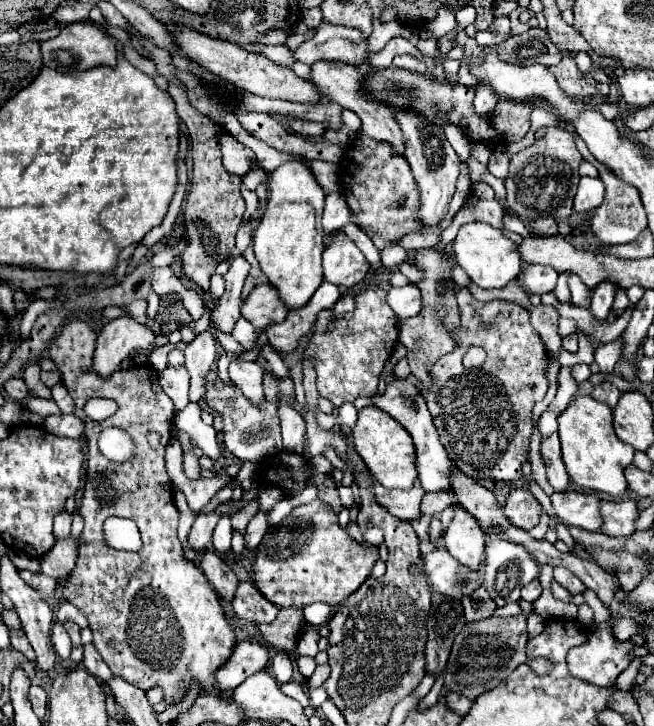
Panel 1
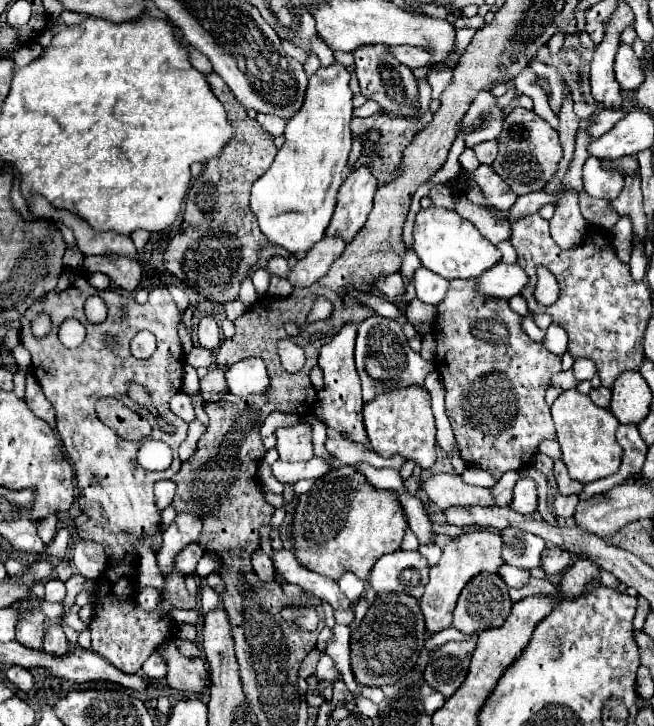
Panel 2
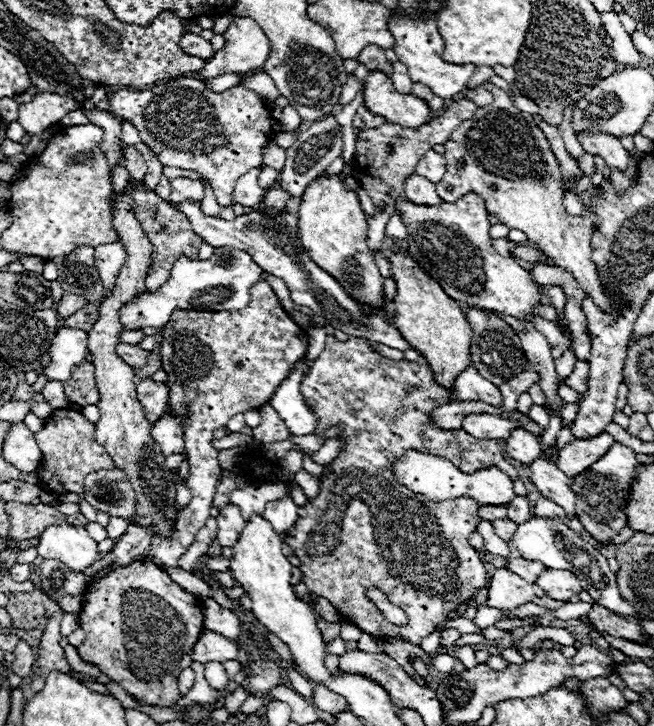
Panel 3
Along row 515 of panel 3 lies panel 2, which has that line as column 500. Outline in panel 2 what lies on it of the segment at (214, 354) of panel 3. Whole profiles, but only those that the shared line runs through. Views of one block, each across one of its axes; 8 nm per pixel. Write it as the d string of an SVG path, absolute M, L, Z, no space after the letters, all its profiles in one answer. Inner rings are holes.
M478 166L478 170L472 172L472 178L480 186L486 202L498 210L508 210L518 198L490 166Z

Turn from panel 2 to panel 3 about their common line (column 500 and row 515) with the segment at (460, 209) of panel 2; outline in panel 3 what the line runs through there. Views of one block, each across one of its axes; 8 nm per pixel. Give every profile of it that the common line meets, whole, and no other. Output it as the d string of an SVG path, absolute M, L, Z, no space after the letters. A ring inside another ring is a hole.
M228 504L220 510L220 514L216 516L216 522L218 522L218 542L222 546L228 546L232 548L236 542L238 542L238 536L242 534L244 526L246 526L246 520L242 518L238 506L234 504Z

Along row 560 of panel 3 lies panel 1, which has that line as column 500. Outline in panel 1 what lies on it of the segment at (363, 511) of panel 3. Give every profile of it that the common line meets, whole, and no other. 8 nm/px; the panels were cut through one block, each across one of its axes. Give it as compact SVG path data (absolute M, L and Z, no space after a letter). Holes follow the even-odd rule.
M460 288L458 294L458 308L462 316L462 328L456 334L458 348L446 356L442 356L432 368L432 386L430 390L422 390L422 382L412 380L418 392L424 396L430 414L434 416L434 426L438 430L440 442L446 448L454 466L458 466L468 478L474 480L496 480L496 482L516 482L522 478L522 462L526 462L526 450L530 444L532 434L532 408L538 400L546 396L548 380L546 380L546 348L540 340L540 334L530 324L530 312L514 302L492 300L492 302L478 302L470 294L468 288ZM470 346L482 346L486 350L486 360L478 368L464 368L462 356Z

